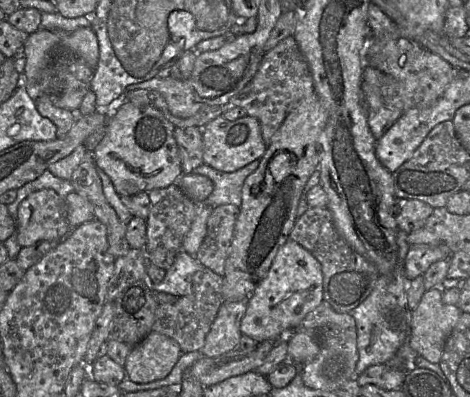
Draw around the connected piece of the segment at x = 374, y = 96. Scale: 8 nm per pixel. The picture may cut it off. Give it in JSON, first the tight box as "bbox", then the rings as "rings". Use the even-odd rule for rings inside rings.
{"bbox":[362,65,405,140],"rings":[[[366,65],[362,90],[368,108],[368,126],[379,140],[405,112],[398,95],[399,84],[393,77]]]}

